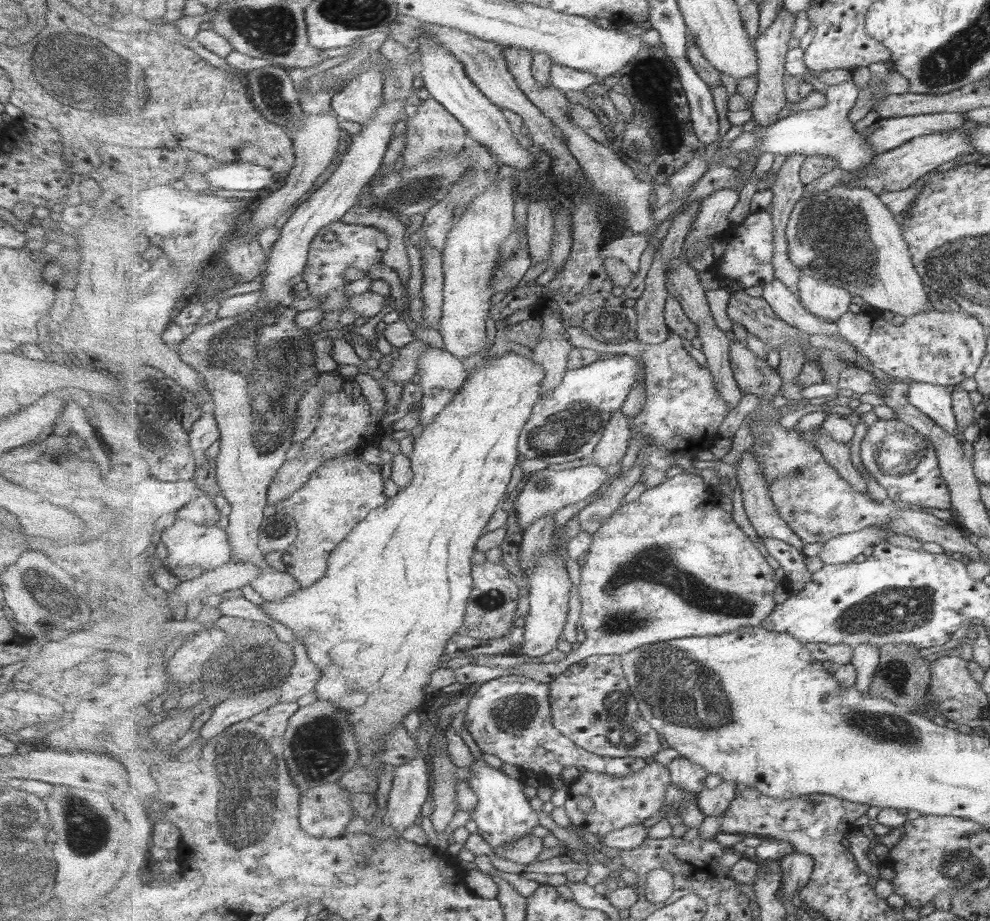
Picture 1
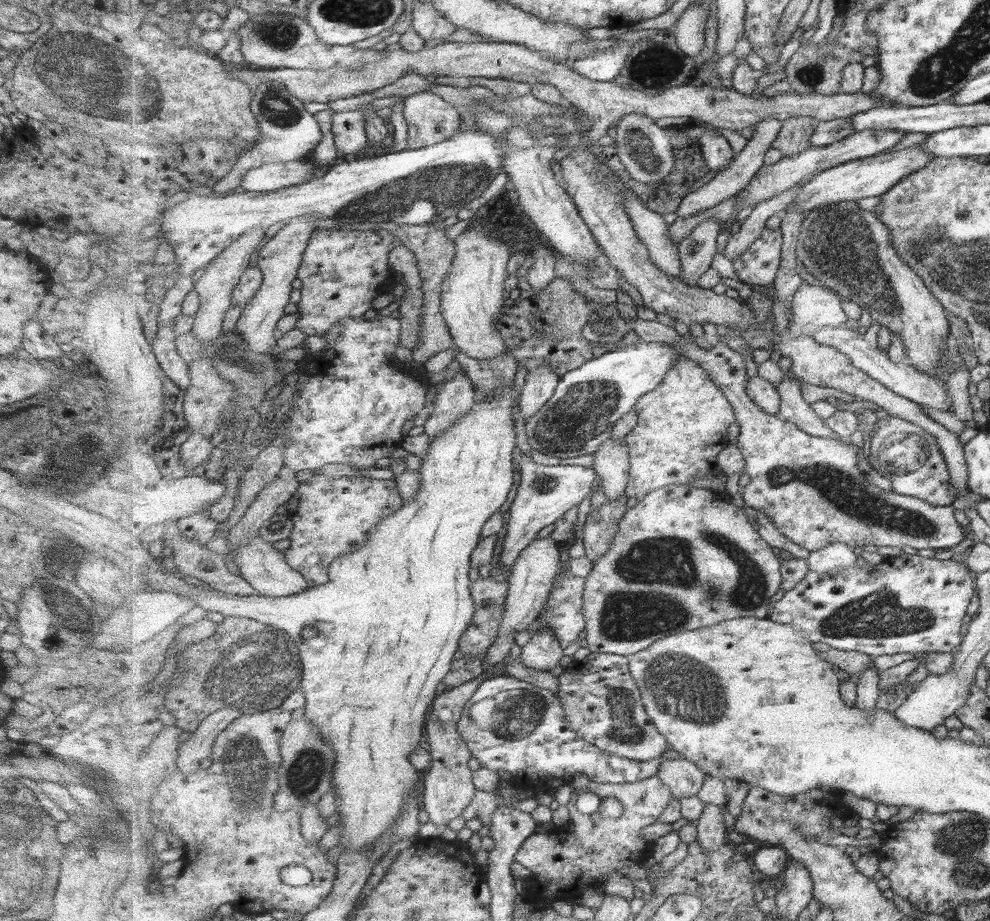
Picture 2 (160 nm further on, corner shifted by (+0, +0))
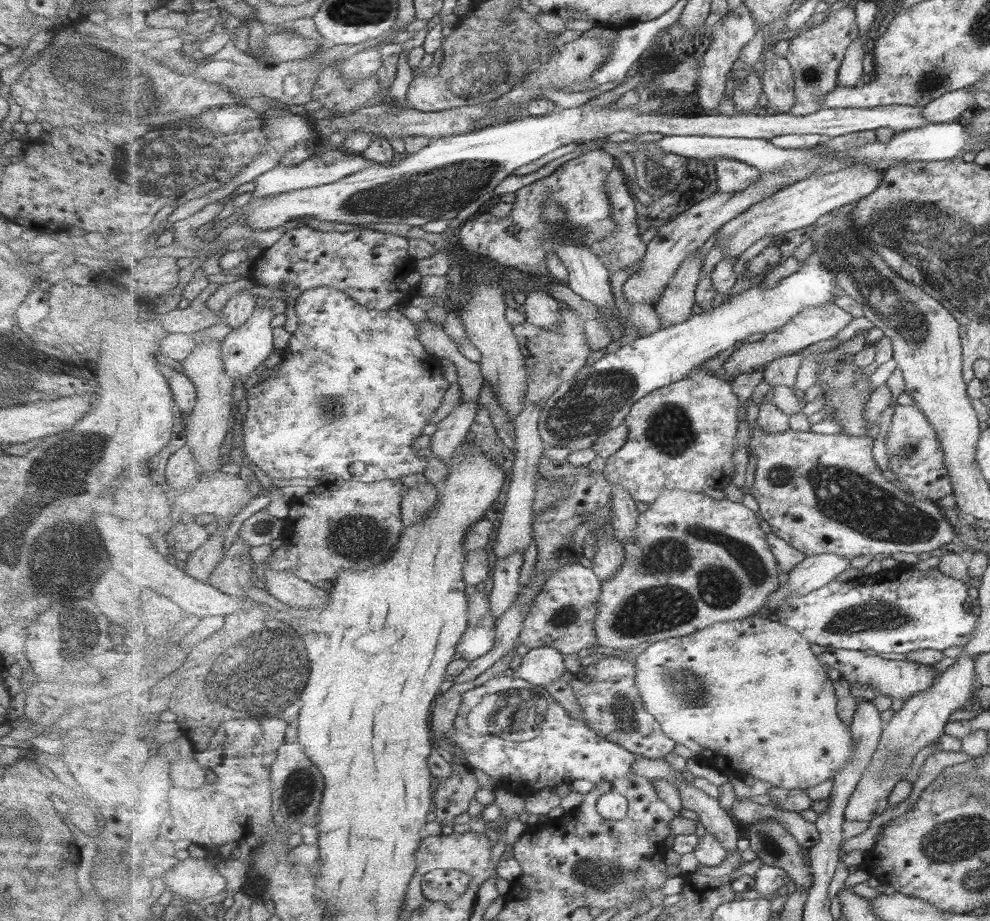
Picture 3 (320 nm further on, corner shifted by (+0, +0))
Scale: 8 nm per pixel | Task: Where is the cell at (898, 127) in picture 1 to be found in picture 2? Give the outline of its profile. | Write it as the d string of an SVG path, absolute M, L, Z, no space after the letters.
M868 129L865 131L856 131L848 138L845 138L845 140L835 142L833 145L809 148L809 150L803 150L801 154L797 154L797 156L783 157L777 163L771 164L771 166L763 166L761 171L757 172L757 176L751 180L751 184L741 194L737 194L735 198L731 198L731 200L727 200L727 202L723 202L723 204L719 204L719 206L715 206L715 208L711 208L707 212L701 212L701 214L687 217L686 219L678 217L674 223L669 225L668 235L679 245L679 242L686 236L689 236L696 229L696 226L699 226L704 220L712 218L712 216L714 218L720 218L720 221L723 223L727 222L737 208L743 209L747 208L747 206L757 207L759 203L763 203L767 199L773 199L775 196L779 197L779 195L783 195L787 190L790 190L799 184L799 182L805 180L805 177L811 177L815 173L821 173L821 171L834 168L836 165L875 157L881 153L890 151L905 134L901 131L893 130L879 131Z

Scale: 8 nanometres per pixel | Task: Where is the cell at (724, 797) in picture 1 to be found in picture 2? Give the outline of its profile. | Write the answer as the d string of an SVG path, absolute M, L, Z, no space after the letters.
M706 804L704 813L697 820L698 842L702 852L717 852L729 843L723 822L723 805Z

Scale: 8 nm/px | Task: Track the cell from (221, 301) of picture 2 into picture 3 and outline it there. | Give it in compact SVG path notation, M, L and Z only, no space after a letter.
M206 341L203 345L194 343L192 353L184 358L181 363L185 374L195 383L198 388L198 396L201 401L191 413L186 424L188 445L197 454L195 458L205 469L214 469L222 465L221 446L227 438L227 432L231 428L231 396L235 390L235 380L225 372L225 363L222 359L223 341Z

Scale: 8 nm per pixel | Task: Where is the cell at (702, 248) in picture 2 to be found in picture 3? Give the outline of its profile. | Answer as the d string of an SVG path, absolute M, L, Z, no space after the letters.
M699 248L685 259L671 283L666 286L662 297L654 305L661 319L662 328L681 324L691 318L695 306L695 288L701 280L703 260Z

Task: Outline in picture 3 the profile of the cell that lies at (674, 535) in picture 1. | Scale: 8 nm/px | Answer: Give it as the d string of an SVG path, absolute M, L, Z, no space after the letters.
M665 490L658 496L656 502L640 514L634 536L623 542L626 550L626 563L621 570L609 580L603 580L602 595L599 598L599 613L593 621L594 629L599 638L599 651L624 651L645 642L656 643L673 637L685 637L701 631L711 625L745 619L761 615L767 609L769 597L781 586L783 576L778 565L777 557L773 554L768 541L768 534L761 530L757 514L740 502L731 502L726 498L715 500L704 493L687 492L685 490Z

